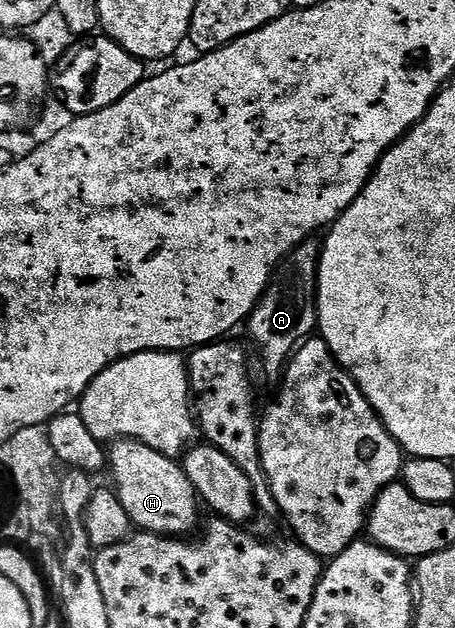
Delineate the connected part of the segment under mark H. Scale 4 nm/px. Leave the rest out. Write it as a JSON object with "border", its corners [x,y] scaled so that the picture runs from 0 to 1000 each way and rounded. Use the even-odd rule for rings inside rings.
{"border":[[[255,701],[237,713],[237,748],[251,755],[248,775],[273,812],[281,812],[281,825],[297,842],[376,857],[409,857],[424,849],[418,846],[435,834],[440,798],[422,768],[385,728],[352,723],[352,717],[334,717],[334,710],[316,710],[305,701]]]}

